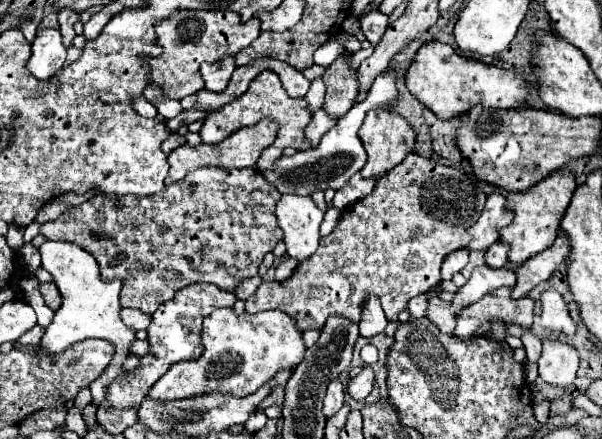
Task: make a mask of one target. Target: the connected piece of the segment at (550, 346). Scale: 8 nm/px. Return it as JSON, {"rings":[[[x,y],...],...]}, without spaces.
{"rings":[[[543,338],[541,358],[537,360],[537,366],[539,366],[539,378],[543,382],[567,390],[571,388],[579,368],[579,352],[567,342]]]}

